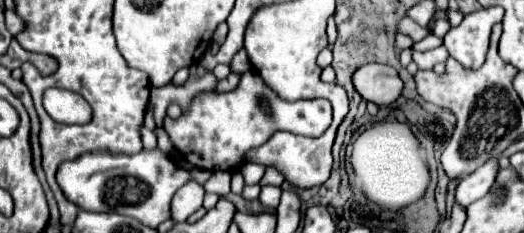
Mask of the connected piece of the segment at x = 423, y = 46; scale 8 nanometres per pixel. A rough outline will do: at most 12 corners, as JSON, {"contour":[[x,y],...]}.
{"contour":[[429,33],[413,45],[416,51],[427,51],[442,45],[443,40]]}

